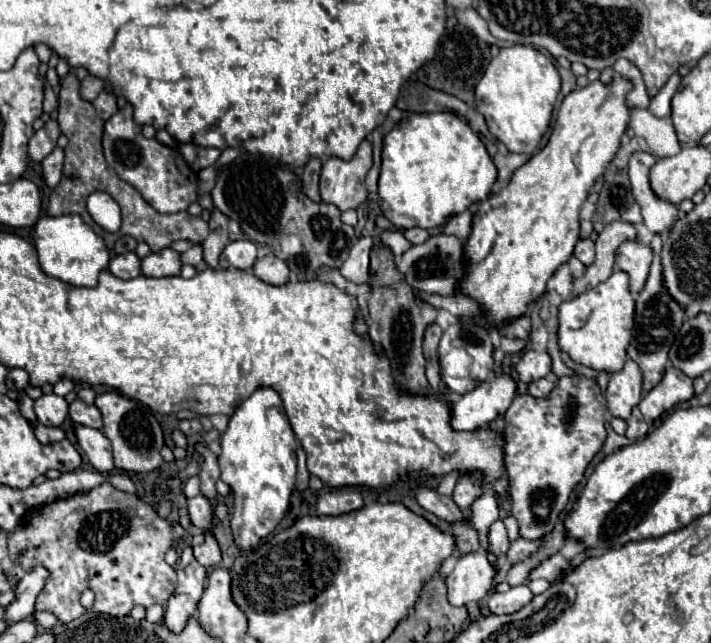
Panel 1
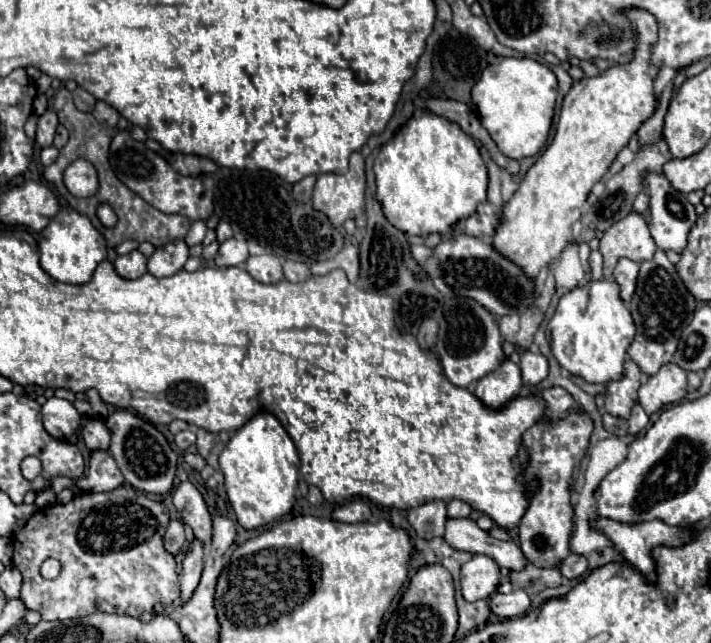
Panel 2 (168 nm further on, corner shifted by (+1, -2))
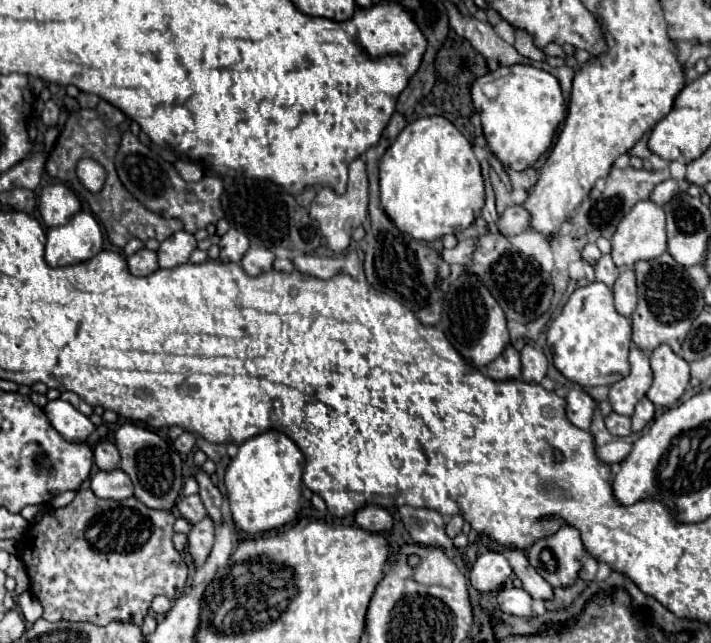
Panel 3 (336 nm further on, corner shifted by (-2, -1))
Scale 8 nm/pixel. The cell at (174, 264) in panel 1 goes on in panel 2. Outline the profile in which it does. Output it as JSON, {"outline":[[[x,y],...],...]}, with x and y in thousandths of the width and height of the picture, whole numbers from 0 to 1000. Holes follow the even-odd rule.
{"outline":[[[246,373],[215,392],[215,398],[207,404],[207,420],[221,432],[243,429],[257,417],[263,401],[266,401],[263,379],[257,373]]]}

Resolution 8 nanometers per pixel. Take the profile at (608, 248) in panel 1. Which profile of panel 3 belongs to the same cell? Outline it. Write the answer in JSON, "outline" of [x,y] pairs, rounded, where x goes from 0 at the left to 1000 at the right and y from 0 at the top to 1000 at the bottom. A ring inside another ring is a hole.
{"outline":[[[897,313],[889,328],[872,344],[861,369],[861,403],[866,415],[892,412],[903,403],[920,403],[937,390],[937,331],[917,313]]]}

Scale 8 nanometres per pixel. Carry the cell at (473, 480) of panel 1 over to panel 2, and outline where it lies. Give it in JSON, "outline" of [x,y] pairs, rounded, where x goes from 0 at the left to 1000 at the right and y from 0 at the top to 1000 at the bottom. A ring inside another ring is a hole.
{"outline":[[[634,778],[629,784],[629,802],[632,806],[654,806],[654,802],[662,799],[662,793],[665,790],[657,781],[651,781],[651,778]]]}

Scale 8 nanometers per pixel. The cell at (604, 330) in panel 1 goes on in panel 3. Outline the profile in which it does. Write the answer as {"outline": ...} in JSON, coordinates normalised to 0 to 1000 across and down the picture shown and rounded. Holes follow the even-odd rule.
{"outline":[[[830,440],[813,446],[790,487],[776,499],[771,512],[771,537],[776,540],[779,571],[799,589],[819,602],[861,599],[886,580],[883,543],[889,530],[886,496],[875,493],[864,481],[861,453],[850,440]]]}

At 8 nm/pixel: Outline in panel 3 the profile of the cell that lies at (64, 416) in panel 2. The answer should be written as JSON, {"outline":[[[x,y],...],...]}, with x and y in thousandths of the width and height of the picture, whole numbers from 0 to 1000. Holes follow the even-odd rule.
{"outline":[[[79,621],[79,624],[68,624],[68,630],[62,633],[70,658],[76,661],[76,667],[101,689],[121,689],[121,683],[127,680],[127,673],[135,667],[127,652],[121,645],[115,645],[107,633],[101,633],[98,627]]]}

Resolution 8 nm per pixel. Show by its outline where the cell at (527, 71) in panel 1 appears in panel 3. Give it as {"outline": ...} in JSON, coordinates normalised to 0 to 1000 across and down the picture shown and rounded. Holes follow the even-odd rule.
{"outline":[[[748,101],[703,104],[664,132],[664,160],[678,188],[678,207],[709,263],[737,266],[774,229],[782,198],[793,185],[793,151],[779,117]]]}

